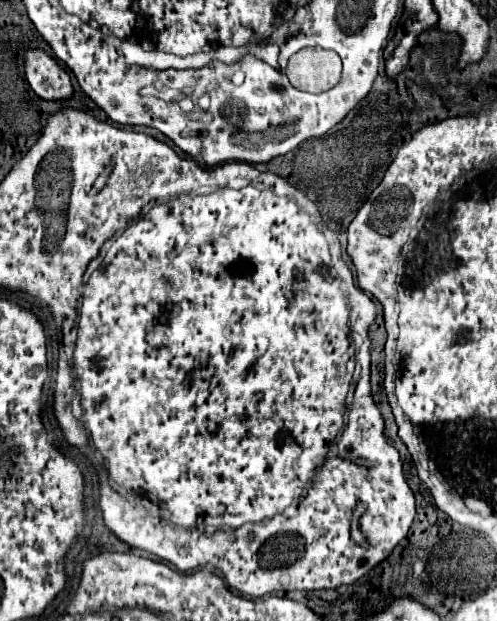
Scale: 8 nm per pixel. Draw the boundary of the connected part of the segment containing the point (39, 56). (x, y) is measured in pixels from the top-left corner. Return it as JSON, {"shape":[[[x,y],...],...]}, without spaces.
{"shape":[[[44,49],[24,51],[26,79],[42,99],[68,99],[72,95],[70,75]]]}

